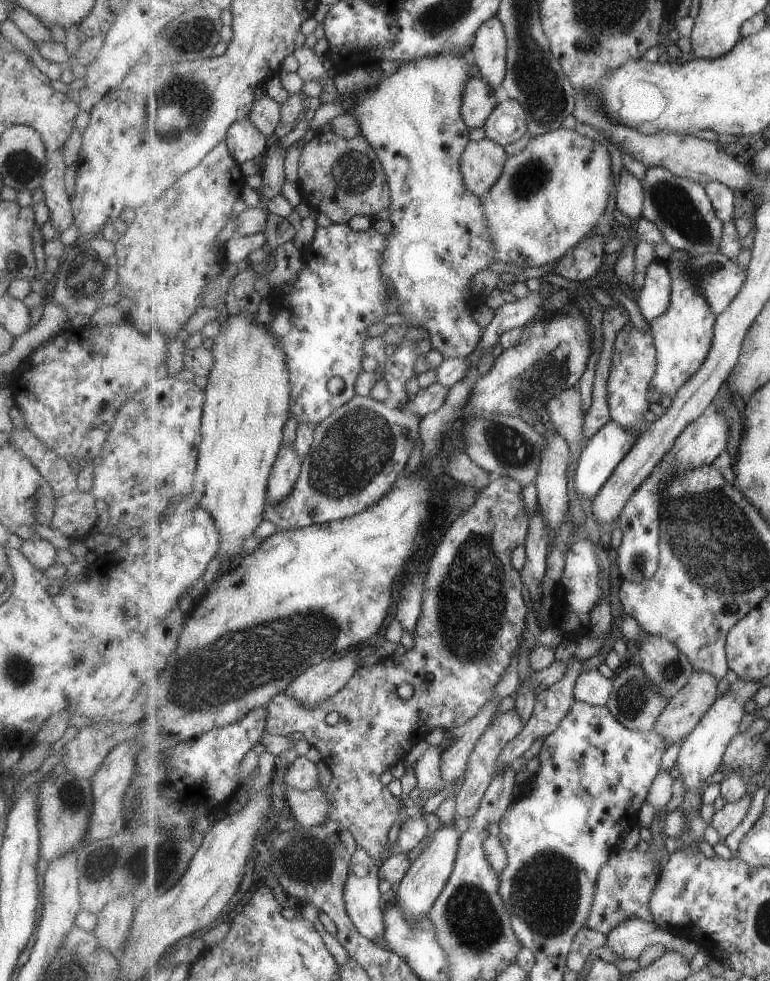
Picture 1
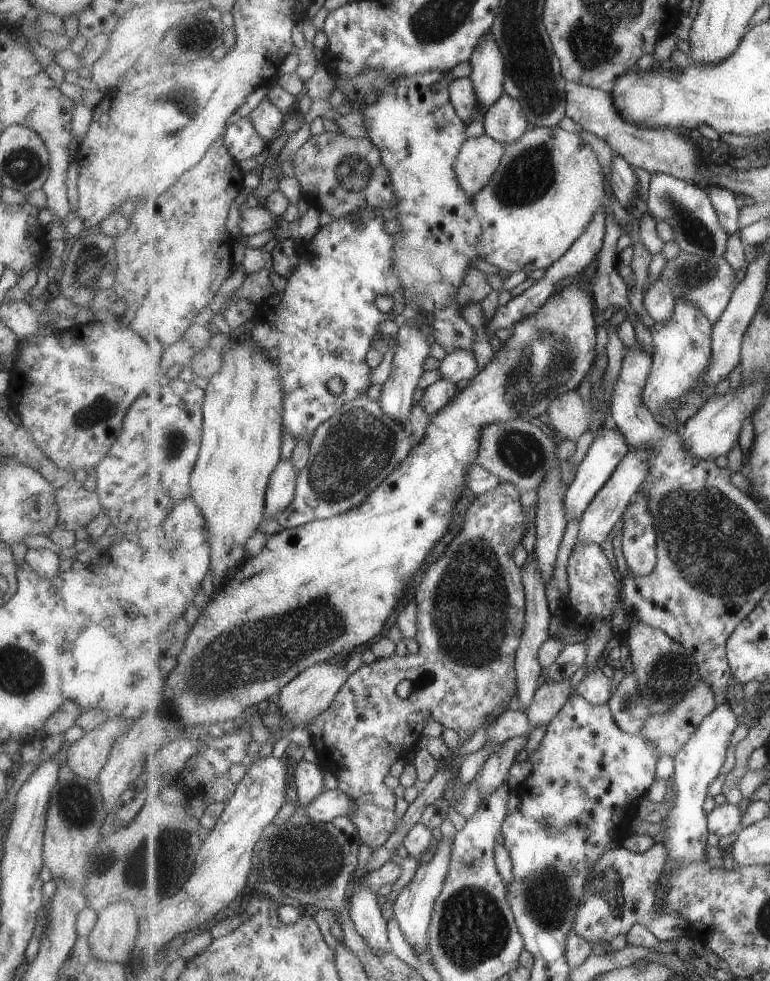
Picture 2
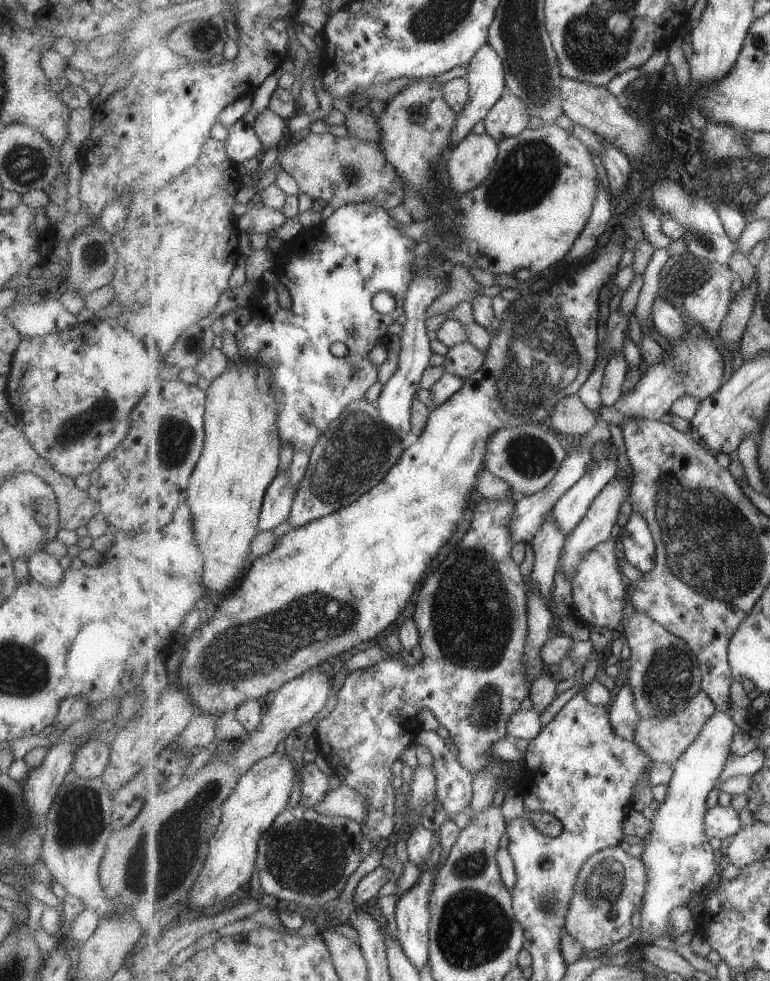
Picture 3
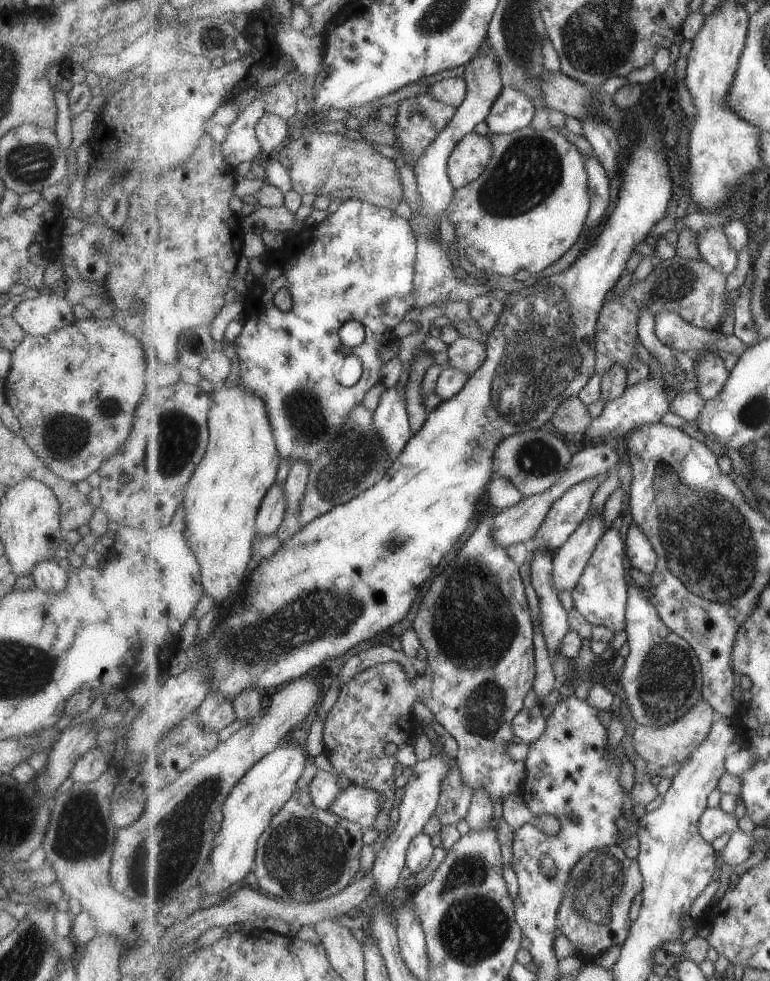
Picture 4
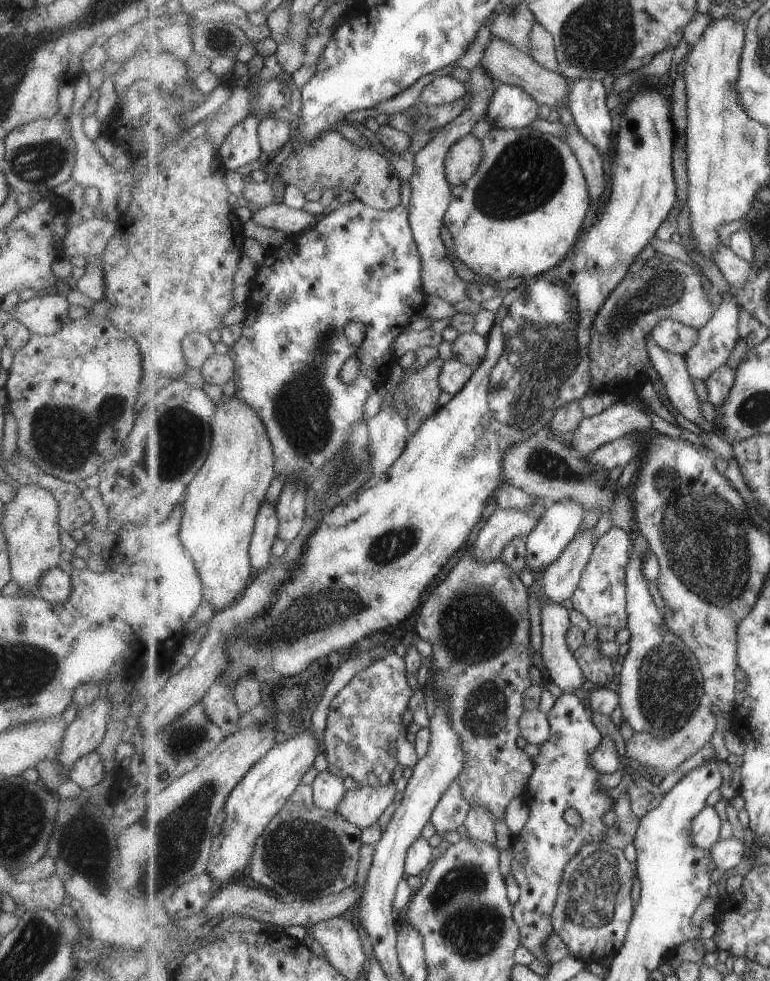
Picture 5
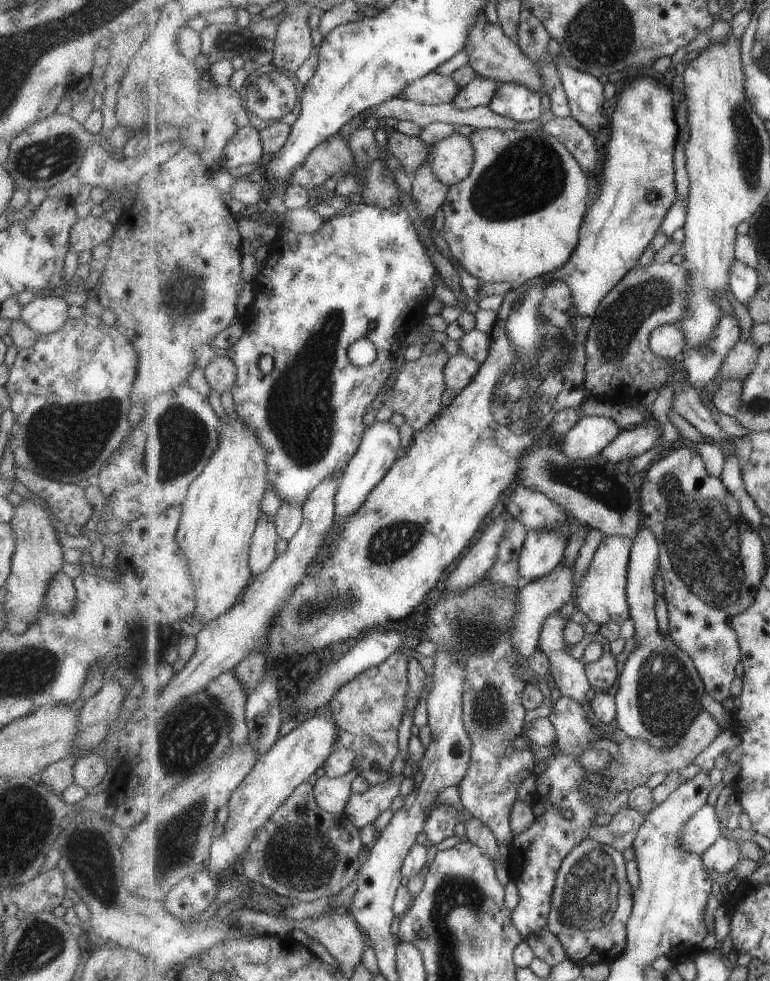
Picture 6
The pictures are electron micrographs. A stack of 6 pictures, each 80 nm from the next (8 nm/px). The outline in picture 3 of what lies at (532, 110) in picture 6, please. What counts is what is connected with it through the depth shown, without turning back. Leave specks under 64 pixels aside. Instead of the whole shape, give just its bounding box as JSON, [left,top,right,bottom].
[484,91,531,142]

